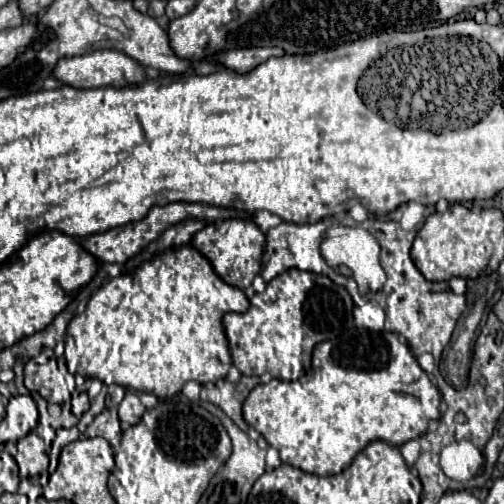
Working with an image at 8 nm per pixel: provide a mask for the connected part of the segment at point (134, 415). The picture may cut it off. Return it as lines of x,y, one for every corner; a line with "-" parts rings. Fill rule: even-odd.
128,391
126,397
122,399
122,403
118,405
118,417
126,425
136,425
142,419
144,411
146,411
146,407
142,405
138,393
134,393
134,391

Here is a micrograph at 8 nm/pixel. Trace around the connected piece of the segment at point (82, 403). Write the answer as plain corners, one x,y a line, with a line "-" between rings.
86,392
79,394
78,398
71,400
71,410
73,414
80,418
90,408
90,400

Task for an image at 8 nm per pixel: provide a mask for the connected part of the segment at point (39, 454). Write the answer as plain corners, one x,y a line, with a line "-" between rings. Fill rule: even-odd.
28,433
18,441
18,453
14,455
18,467
20,467
20,477
36,477
48,469
48,453
42,437
36,433

